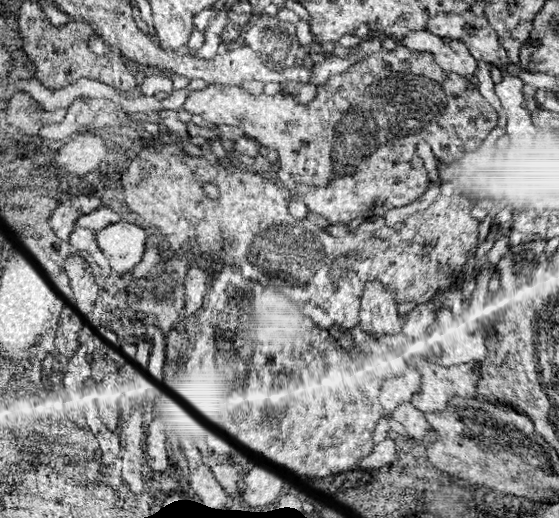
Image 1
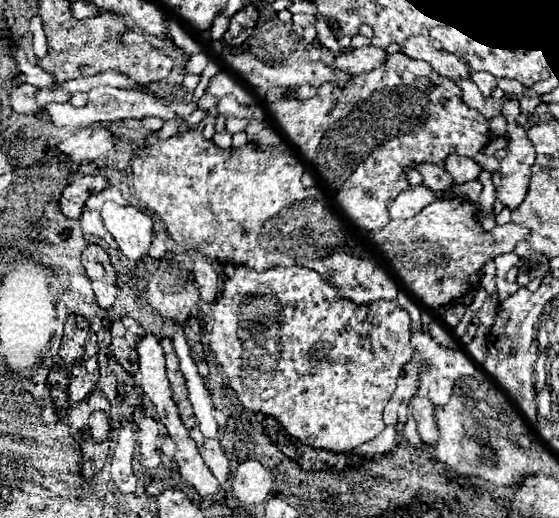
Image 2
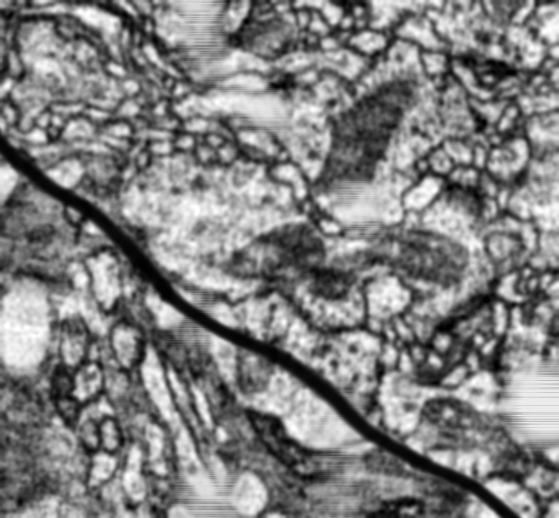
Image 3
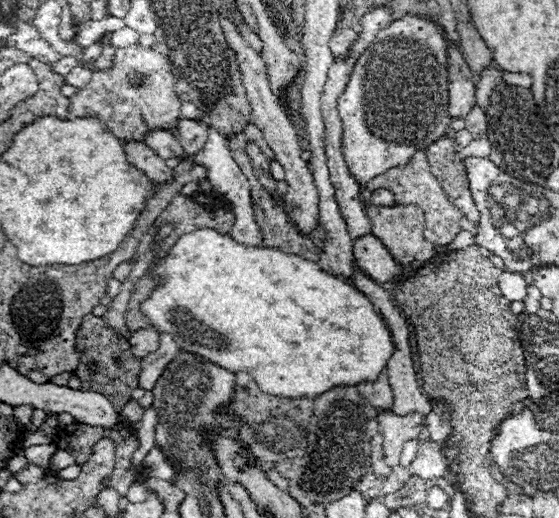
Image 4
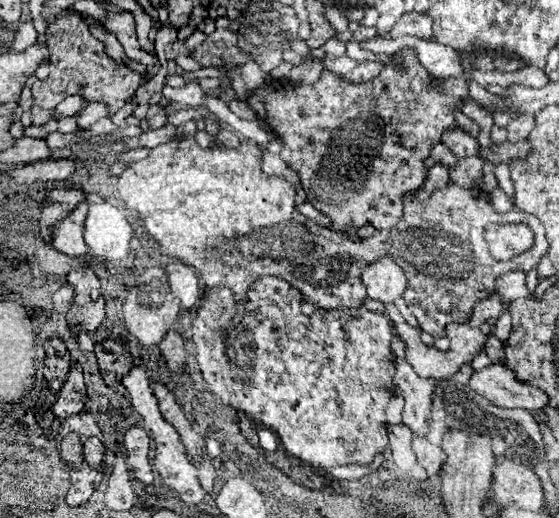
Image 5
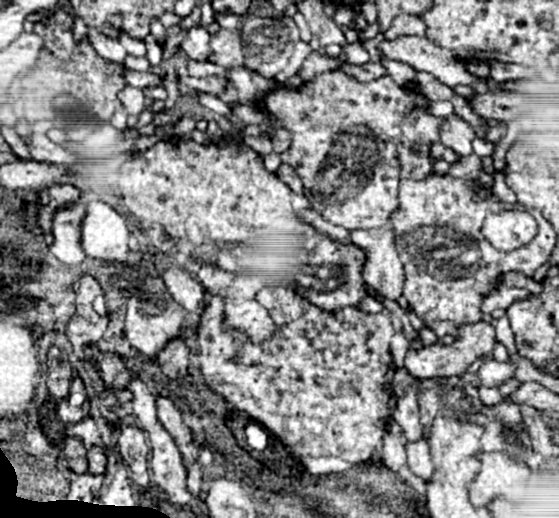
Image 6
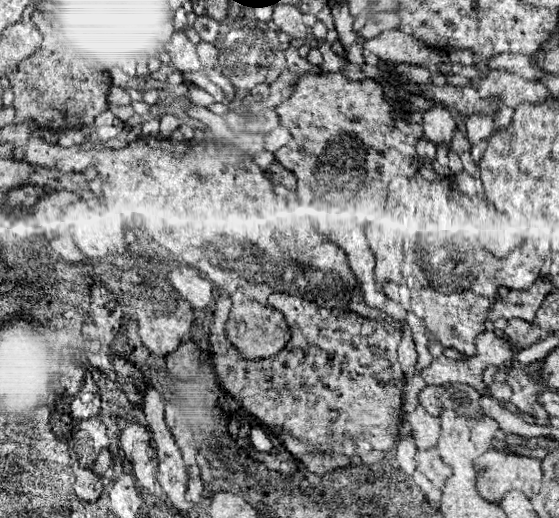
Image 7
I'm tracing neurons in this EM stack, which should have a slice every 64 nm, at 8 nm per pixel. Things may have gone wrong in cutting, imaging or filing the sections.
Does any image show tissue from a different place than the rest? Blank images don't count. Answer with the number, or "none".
4

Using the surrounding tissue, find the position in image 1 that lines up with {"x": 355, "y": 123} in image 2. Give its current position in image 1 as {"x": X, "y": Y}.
{"x": 360, "y": 119}

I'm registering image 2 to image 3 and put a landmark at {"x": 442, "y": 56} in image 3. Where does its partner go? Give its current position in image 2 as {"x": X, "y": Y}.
{"x": 444, "y": 74}

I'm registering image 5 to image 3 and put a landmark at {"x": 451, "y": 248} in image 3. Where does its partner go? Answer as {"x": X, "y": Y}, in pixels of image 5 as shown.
{"x": 454, "y": 244}

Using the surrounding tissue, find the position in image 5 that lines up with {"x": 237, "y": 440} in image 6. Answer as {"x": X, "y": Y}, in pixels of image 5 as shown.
{"x": 244, "y": 440}

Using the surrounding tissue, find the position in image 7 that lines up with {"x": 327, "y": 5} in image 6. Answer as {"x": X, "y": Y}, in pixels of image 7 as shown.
{"x": 308, "y": 12}

